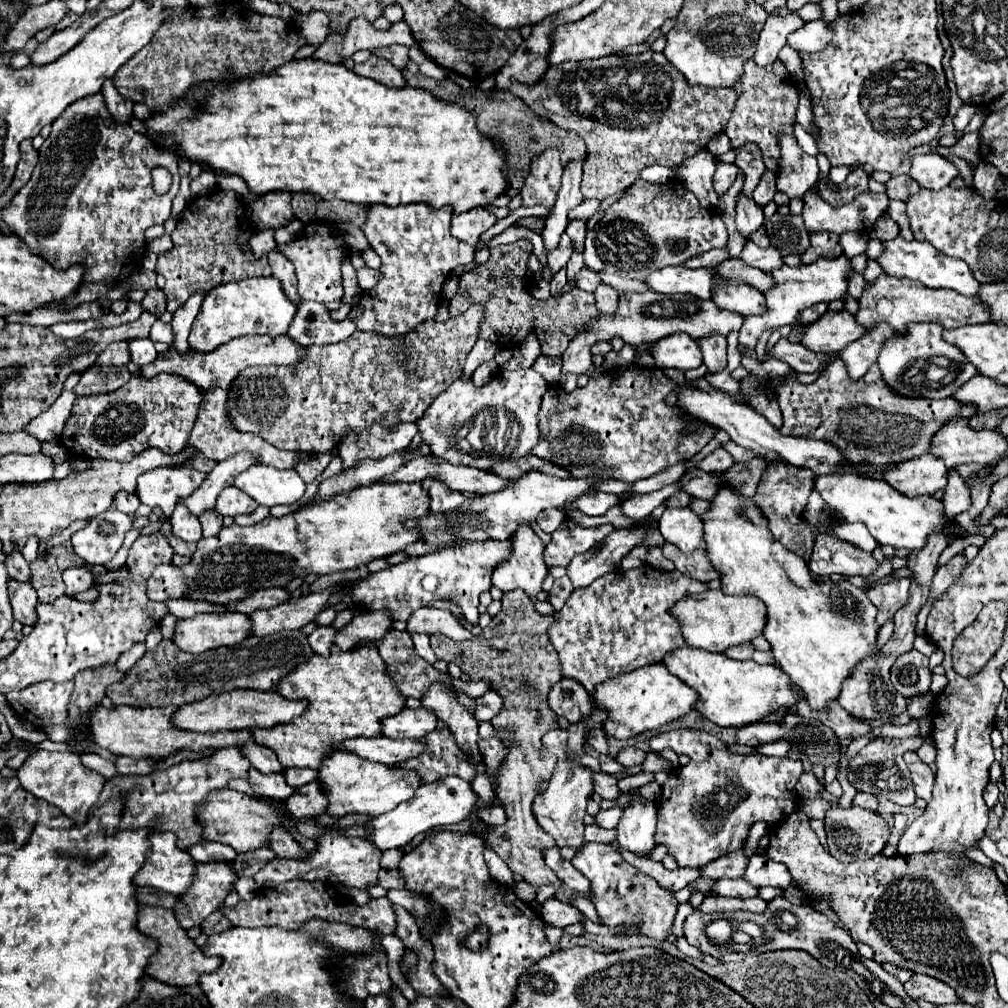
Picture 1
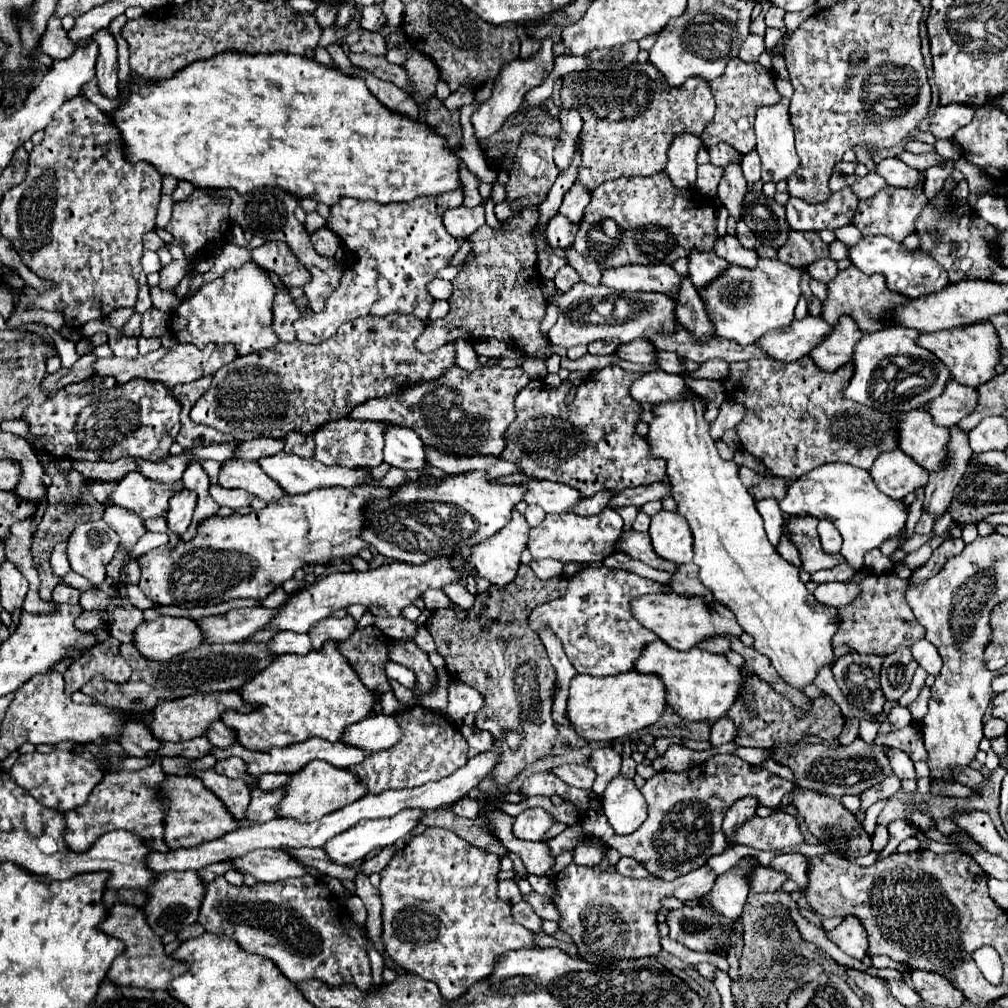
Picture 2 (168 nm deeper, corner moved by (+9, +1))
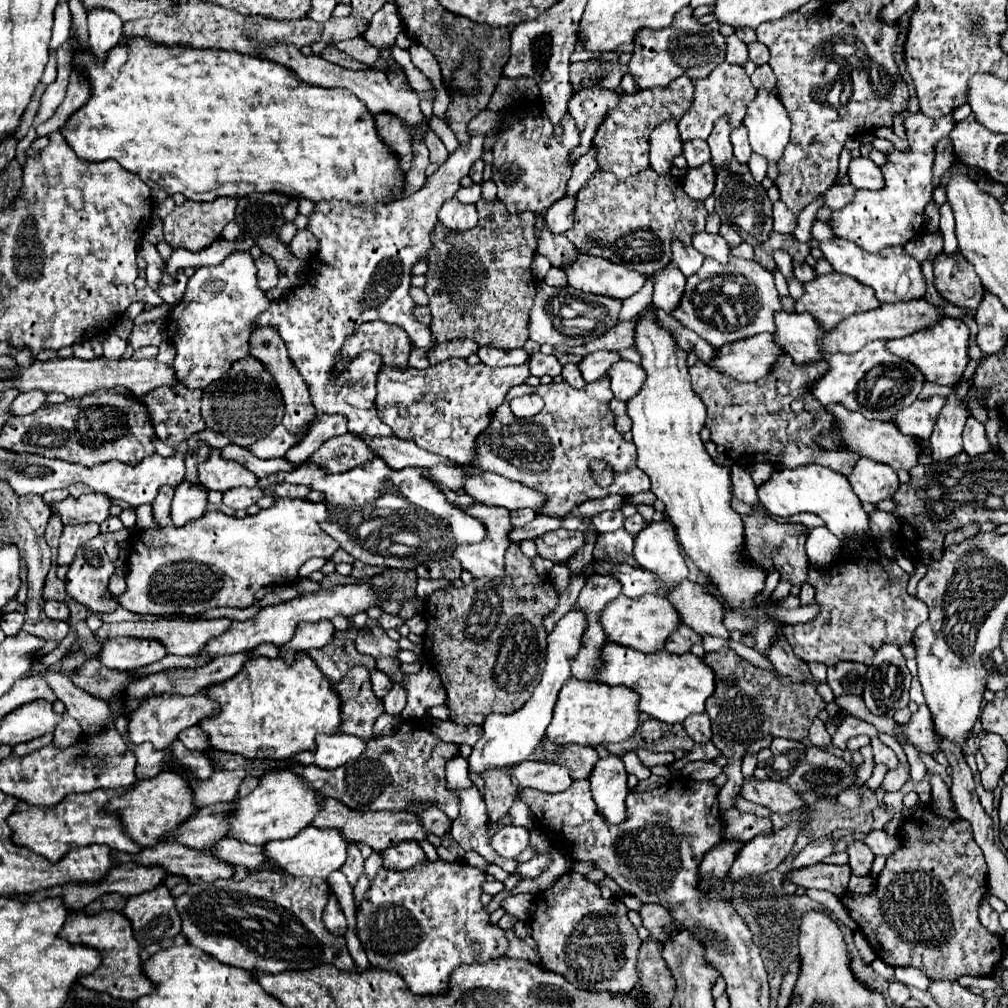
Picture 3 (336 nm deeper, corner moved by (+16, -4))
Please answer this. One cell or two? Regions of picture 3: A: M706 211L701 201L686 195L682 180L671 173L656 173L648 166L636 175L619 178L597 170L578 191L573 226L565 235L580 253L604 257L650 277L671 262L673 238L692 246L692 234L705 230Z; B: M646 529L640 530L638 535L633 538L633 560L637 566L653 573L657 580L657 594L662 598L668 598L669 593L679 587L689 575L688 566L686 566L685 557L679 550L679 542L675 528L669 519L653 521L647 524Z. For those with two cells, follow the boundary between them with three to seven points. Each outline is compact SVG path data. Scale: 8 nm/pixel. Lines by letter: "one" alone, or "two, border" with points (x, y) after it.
A: one
B: one

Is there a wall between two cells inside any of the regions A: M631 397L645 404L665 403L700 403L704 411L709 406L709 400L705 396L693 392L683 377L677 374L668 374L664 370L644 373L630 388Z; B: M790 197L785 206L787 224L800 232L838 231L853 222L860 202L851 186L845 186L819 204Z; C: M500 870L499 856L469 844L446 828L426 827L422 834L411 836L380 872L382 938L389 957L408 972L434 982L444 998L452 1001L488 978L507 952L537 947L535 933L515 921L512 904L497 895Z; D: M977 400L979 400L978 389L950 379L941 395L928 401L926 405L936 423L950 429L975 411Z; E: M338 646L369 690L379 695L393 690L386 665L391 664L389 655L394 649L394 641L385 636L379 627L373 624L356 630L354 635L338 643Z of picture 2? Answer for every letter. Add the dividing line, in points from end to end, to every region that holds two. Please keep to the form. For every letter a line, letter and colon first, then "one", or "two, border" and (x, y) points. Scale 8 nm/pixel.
A: one
B: one
C: one
D: one
E: one

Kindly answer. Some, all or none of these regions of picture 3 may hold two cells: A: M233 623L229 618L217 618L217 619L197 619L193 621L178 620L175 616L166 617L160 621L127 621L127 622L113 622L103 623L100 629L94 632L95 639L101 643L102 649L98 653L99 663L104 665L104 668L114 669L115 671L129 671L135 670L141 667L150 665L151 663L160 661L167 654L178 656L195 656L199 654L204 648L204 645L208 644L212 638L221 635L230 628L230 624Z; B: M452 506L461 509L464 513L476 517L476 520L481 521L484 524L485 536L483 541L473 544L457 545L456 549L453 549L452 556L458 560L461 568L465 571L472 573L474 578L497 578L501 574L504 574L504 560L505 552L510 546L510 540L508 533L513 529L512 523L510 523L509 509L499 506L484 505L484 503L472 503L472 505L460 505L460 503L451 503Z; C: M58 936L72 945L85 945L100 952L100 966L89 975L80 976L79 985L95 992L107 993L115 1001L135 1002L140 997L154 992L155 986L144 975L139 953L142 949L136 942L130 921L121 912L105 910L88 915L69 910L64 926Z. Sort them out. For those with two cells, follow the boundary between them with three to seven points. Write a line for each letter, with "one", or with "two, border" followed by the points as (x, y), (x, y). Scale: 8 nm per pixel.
A: two, border (100, 642), (105, 638), (118, 635), (152, 638), (157, 640), (167, 653)
B: one
C: one

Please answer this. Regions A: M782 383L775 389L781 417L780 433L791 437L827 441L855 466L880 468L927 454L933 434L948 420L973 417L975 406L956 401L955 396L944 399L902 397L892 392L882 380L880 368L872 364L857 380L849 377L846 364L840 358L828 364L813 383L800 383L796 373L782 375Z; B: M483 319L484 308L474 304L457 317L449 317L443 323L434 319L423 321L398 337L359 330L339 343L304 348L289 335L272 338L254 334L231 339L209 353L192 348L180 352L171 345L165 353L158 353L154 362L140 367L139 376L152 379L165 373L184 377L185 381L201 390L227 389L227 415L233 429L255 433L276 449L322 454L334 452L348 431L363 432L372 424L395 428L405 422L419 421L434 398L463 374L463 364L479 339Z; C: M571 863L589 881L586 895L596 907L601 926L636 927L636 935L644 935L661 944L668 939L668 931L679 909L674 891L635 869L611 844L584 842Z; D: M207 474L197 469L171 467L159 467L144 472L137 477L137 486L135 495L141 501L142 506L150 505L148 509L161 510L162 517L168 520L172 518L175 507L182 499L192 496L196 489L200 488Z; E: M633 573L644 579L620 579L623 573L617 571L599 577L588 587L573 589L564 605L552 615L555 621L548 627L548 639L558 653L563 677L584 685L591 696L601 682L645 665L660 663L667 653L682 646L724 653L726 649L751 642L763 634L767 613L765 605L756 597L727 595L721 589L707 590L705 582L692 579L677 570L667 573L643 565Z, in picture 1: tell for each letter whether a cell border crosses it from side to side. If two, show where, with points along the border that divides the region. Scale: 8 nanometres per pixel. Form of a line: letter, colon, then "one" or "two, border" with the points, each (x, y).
A: one
B: two, border (307, 348), (306, 353), (297, 363), (246, 367), (230, 383), (227, 389)
C: one
D: one
E: two, border (706, 590), (682, 596), (670, 608), (670, 613), (678, 622), (685, 645)

